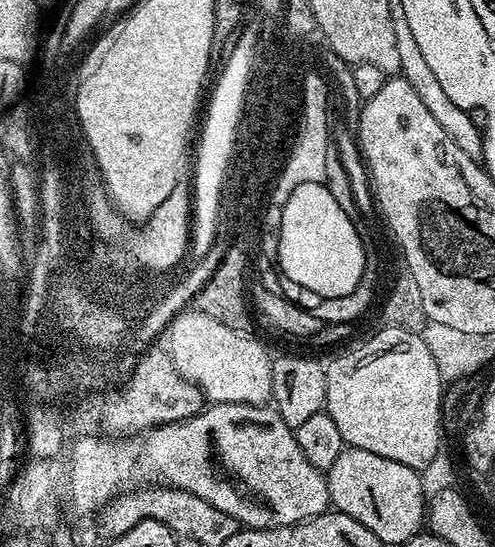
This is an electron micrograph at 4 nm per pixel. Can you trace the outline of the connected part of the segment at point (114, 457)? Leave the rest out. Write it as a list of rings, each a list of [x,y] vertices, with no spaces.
[[[224,401],[209,404],[192,417],[184,421],[173,421],[170,424],[158,425],[139,435],[127,437],[107,437],[96,435],[92,441],[92,481],[134,481],[135,489],[143,485],[156,484],[162,487],[186,490],[190,494],[198,495],[212,506],[224,511],[234,518],[241,526],[252,529],[277,529],[280,526],[298,525],[308,521],[319,514],[329,510],[331,501],[329,499],[329,487],[327,476],[308,459],[302,452],[300,445],[295,443],[295,432],[281,418],[279,412],[270,405],[252,405],[240,401]]]

